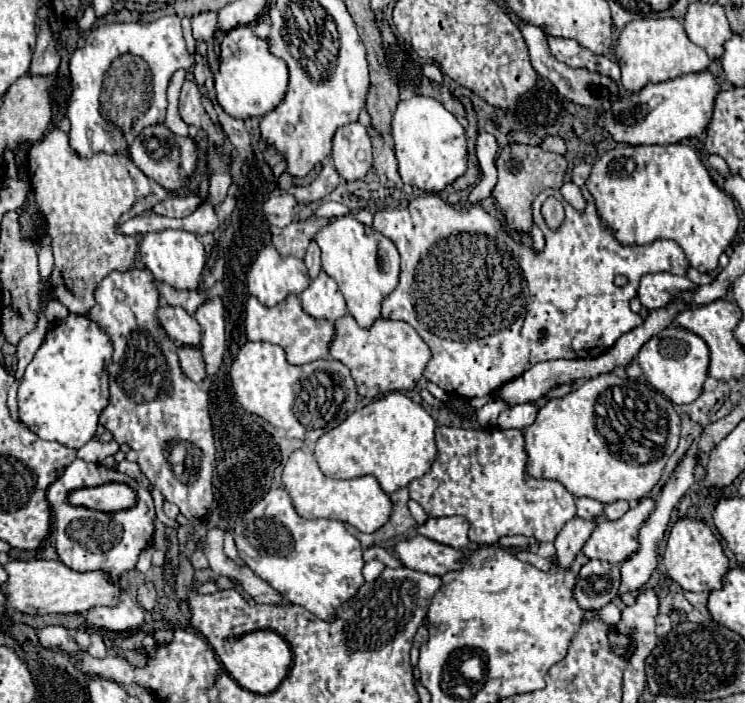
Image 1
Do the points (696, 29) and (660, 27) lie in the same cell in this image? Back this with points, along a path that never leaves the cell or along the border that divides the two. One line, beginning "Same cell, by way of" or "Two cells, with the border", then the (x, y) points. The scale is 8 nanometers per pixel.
Two cells, with the border (682, 21), (689, 40), (703, 48), (712, 58), (712, 61)

